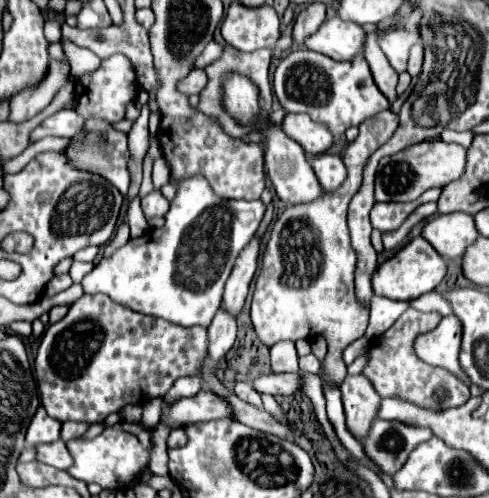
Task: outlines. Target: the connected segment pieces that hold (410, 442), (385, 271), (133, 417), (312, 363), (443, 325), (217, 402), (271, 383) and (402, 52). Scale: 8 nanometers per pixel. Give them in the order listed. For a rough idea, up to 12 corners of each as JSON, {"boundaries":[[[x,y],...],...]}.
{"boundaries":[[[376,421],[366,455],[394,475],[432,429]],[[416,237],[372,273],[374,295],[412,301],[444,279],[442,259]],[[128,405],[118,415],[120,419],[138,423],[142,417],[140,405]],[[310,353],[300,357],[302,373],[318,373],[320,361]],[[448,315],[414,341],[422,361],[472,385],[458,361],[460,319]],[[212,391],[162,407],[174,429],[186,423],[234,419],[234,409]],[[300,373],[262,375],[252,383],[260,393],[300,393]],[[420,27],[384,33],[380,47],[396,71],[406,71]]]}

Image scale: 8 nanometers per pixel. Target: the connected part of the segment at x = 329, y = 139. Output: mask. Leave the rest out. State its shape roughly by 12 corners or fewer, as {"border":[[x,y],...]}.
{"border":[[286,113],[282,129],[310,155],[334,143],[324,125]]}

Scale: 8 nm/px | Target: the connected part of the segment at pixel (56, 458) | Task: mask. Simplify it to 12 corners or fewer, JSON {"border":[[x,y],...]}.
{"border":[[64,441],[36,445],[38,461],[68,469],[72,455]]}

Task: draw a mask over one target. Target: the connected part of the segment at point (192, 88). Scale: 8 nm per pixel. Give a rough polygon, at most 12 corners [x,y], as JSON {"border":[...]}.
{"border":[[192,69],[178,83],[186,95],[200,93],[208,83],[204,69]]}

